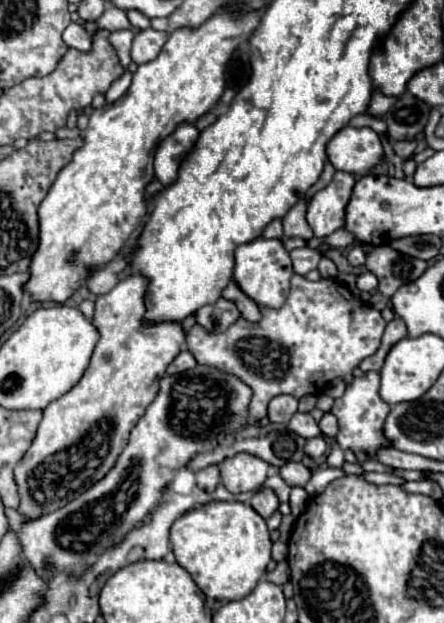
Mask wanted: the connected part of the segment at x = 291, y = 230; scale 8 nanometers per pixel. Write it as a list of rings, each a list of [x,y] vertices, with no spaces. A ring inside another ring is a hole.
[[[299,196],[297,204],[287,212],[287,216],[283,218],[283,228],[285,228],[285,236],[293,238],[305,238],[305,240],[313,240],[313,230],[309,228],[307,220],[305,220],[305,212],[307,212],[307,200],[305,196]]]

